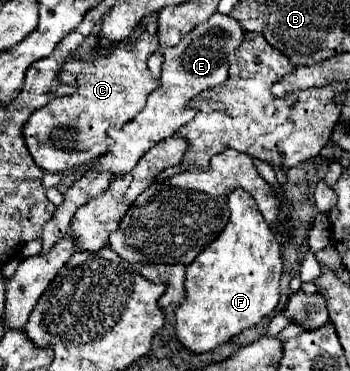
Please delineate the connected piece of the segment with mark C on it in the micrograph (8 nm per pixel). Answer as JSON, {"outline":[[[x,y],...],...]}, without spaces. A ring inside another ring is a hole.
{"outline":[[[146,30],[138,40],[126,42],[116,50],[92,56],[86,62],[66,62],[56,76],[56,84],[74,84],[76,92],[66,98],[54,98],[36,110],[24,124],[22,136],[34,162],[48,172],[76,170],[92,164],[108,148],[106,130],[110,126],[124,126],[140,108],[148,92],[158,88],[158,80],[150,76],[146,60],[156,50],[156,32]]]}

